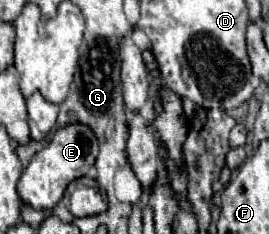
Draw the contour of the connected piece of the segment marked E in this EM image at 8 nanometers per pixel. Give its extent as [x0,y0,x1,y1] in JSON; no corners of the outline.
[17,124,99,210]

